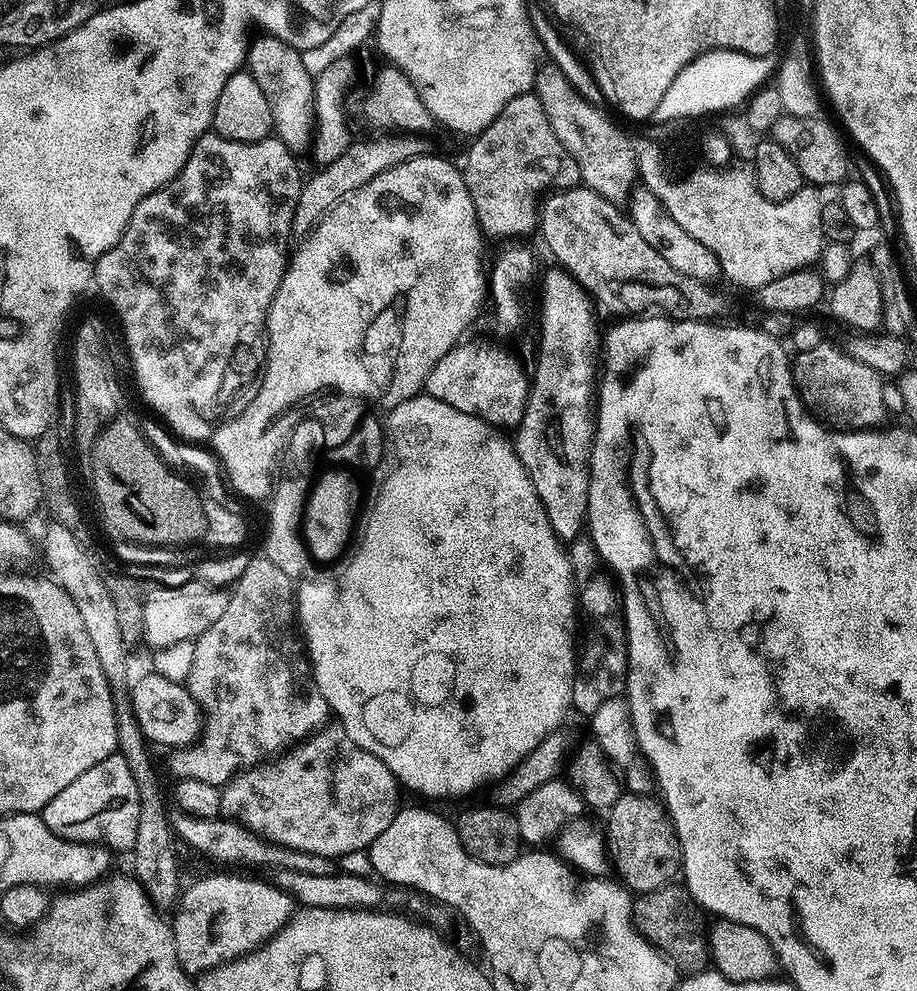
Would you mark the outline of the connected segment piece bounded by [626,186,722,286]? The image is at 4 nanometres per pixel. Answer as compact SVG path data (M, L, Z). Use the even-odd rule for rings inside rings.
M633 187L632 195L626 202L626 212L632 225L638 230L638 234L642 234L646 243L654 246L654 250L658 250L658 254L662 254L662 258L666 258L666 262L670 262L670 266L674 266L674 270L678 270L678 274L682 274L686 278L694 278L709 286L715 285L716 279L718 281L721 279L720 263L714 250L702 246L702 242L698 242L698 238L686 234L686 230L682 230L682 226L678 226L678 222L674 222L674 218L670 218L670 214L662 206L662 202L658 202L658 198L654 198L654 194L650 194L648 188Z

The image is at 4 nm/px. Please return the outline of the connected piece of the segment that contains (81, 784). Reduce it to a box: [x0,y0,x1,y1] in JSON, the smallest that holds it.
[43,754,138,853]

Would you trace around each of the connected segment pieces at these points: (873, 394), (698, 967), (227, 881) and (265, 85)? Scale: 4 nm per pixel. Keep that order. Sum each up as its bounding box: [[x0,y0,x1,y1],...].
[[791,342,886,432],[632,882,710,974],[170,876,294,974],[246,35,316,154]]

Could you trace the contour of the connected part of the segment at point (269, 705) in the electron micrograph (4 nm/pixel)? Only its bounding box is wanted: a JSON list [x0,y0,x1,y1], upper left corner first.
[168,558,329,786]

